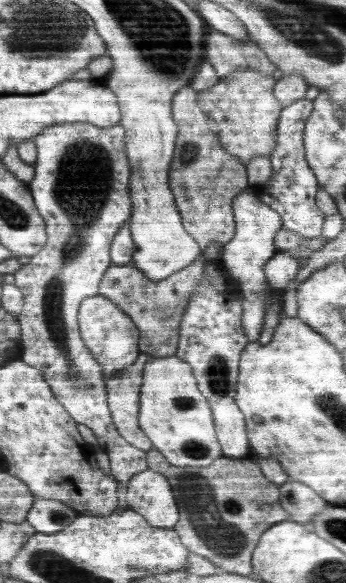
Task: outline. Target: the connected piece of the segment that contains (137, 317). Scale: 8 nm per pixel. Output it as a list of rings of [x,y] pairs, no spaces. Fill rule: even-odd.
[[[204,261],[193,262],[172,276],[154,282],[134,264],[112,265],[101,280],[98,295],[109,297],[134,320],[140,330],[141,354],[148,355],[151,359],[172,357],[177,353],[181,324],[190,302],[193,302],[194,291],[202,280],[203,267]]]

